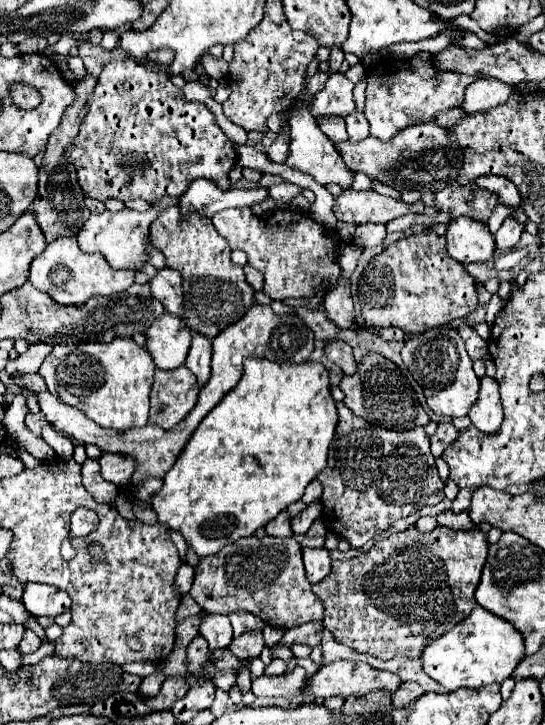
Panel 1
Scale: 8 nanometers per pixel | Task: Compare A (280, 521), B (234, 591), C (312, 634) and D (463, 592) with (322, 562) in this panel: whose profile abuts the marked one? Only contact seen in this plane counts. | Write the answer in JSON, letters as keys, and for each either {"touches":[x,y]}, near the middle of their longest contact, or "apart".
{"A":"apart","B":{"touches":[304,568]},"C":"apart","D":{"touches":[325,575]}}

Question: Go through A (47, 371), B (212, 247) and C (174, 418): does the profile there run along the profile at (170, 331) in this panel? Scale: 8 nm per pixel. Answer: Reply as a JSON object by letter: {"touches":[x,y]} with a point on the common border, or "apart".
{"A":{"touches":[151,356]},"B":{"touches":[186,325]},"C":{"touches":[169,369]}}

